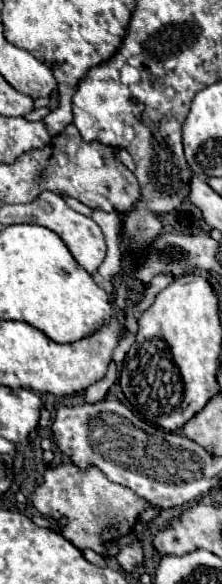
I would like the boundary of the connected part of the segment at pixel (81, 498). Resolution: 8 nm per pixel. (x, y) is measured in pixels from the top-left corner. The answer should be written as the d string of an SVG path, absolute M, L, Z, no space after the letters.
M61 463L53 469L49 467L45 471L45 481L35 489L31 501L35 509L47 517L67 517L69 525L63 537L71 541L77 549L93 549L99 555L107 555L103 545L129 533L135 527L139 513L147 507L147 503L141 497L135 497L131 489L115 485L99 469L91 467L83 473L81 469L75 469L75 465L71 463Z

